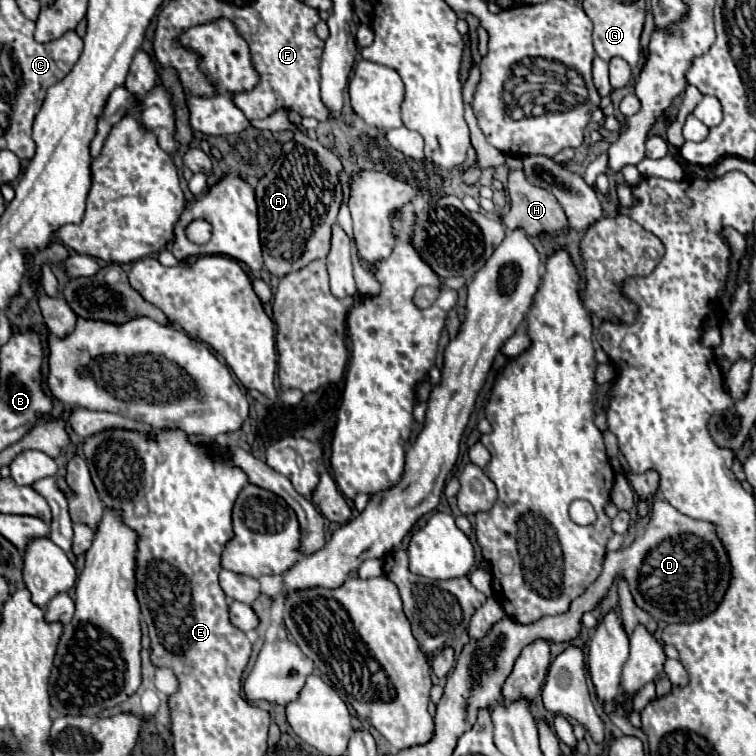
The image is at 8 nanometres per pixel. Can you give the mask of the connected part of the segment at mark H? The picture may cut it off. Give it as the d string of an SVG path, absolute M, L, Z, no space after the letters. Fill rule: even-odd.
M504 154L504 160L506 160L506 168L508 168L508 194L510 194L510 200L512 200L512 208L510 208L510 212L504 218L506 228L508 230L524 228L532 236L536 236L540 232L550 232L550 234L564 232L566 226L568 226L568 220L566 220L564 210L560 208L556 196L552 192L528 182L520 158Z

